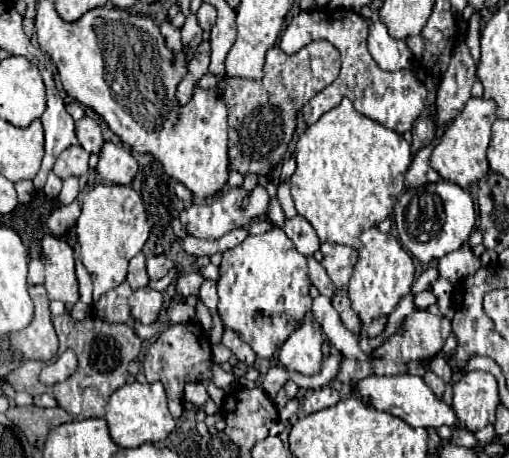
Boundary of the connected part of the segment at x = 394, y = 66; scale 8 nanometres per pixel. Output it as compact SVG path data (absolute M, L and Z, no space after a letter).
M379 19L371 21L367 45L369 45L371 57L381 69L399 71L399 69L411 67L411 61L413 61L411 49L405 45L405 41L391 37L387 27Z

